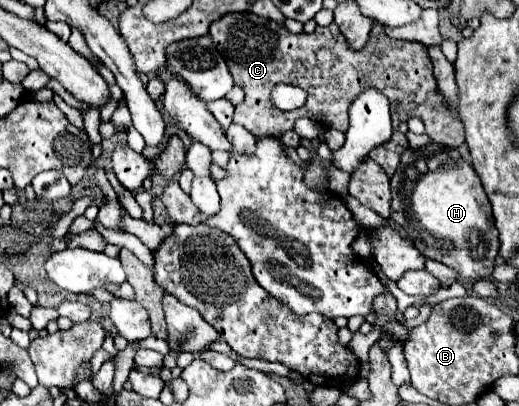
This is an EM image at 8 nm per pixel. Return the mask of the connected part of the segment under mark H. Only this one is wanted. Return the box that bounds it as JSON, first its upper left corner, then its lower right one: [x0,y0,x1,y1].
[390,142,498,282]

